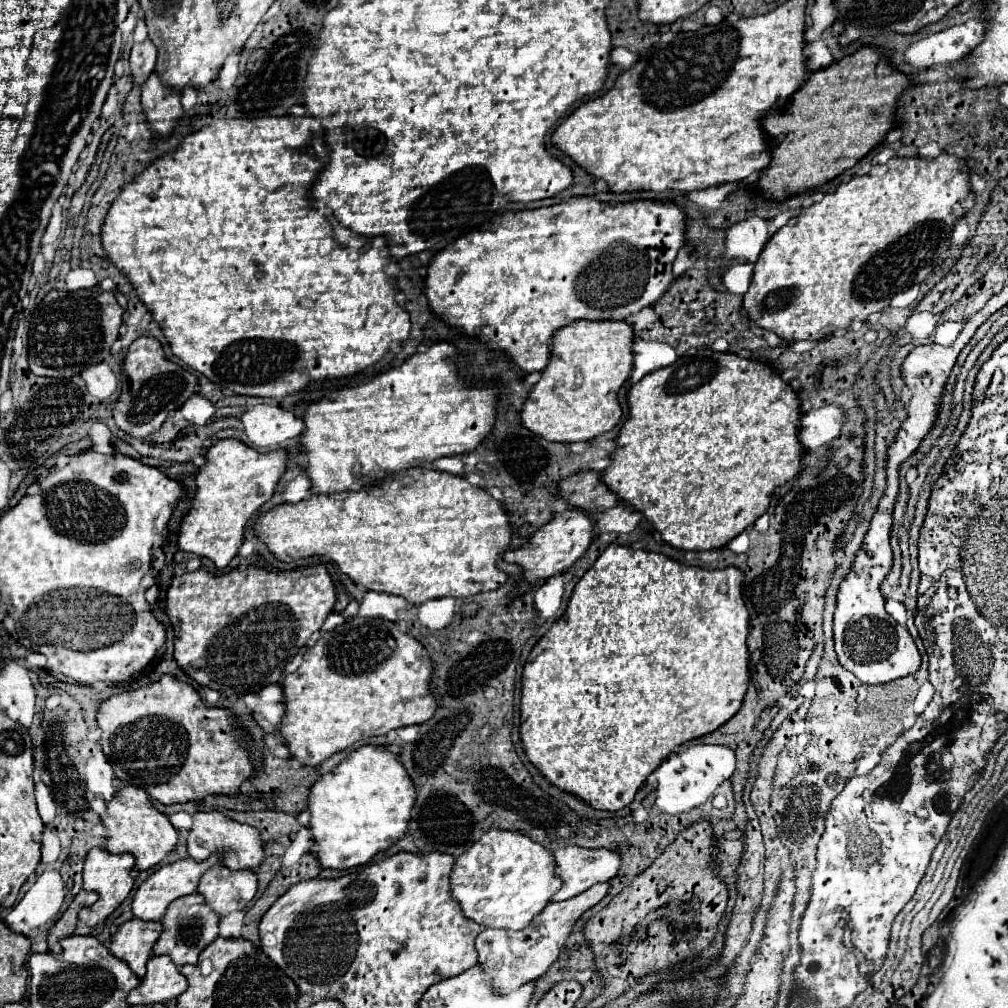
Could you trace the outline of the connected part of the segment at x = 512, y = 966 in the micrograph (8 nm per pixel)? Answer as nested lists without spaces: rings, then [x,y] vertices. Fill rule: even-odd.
[[[601,882],[591,886],[589,890],[563,900],[563,902],[551,902],[547,904],[547,908],[539,914],[539,920],[535,920],[535,924],[529,924],[527,928],[513,932],[513,930],[483,930],[477,936],[477,954],[479,954],[479,964],[483,964],[483,968],[487,972],[491,972],[495,976],[495,990],[497,992],[513,992],[515,988],[519,988],[521,984],[529,982],[529,980],[537,980],[539,976],[543,976],[551,964],[559,958],[567,938],[573,932],[575,922],[589,910],[593,908],[597,902],[601,902],[609,890],[609,882]]]

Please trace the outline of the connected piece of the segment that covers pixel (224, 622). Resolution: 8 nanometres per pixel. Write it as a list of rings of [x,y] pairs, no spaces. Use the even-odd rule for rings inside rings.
[[[323,564],[299,570],[271,572],[249,566],[249,570],[231,570],[215,576],[209,570],[195,570],[175,576],[167,590],[167,612],[175,626],[175,660],[201,686],[209,686],[221,694],[249,694],[263,686],[281,682],[285,666],[307,644],[309,636],[323,626],[333,612],[337,592]]]

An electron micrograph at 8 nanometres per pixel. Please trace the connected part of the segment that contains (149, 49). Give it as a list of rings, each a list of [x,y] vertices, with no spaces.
[[[149,38],[143,44],[135,44],[131,48],[129,64],[131,64],[133,86],[141,86],[149,78],[149,74],[153,72],[155,60],[157,60],[157,48],[153,46],[153,42]]]

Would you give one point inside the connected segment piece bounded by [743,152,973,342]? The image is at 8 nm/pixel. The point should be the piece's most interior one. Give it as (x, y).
(846, 256)

